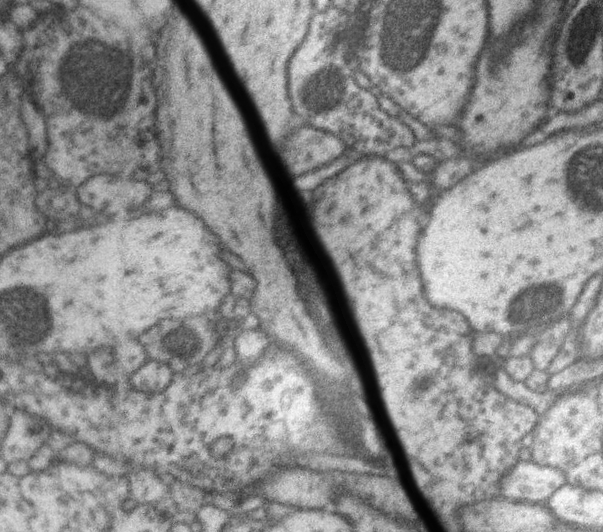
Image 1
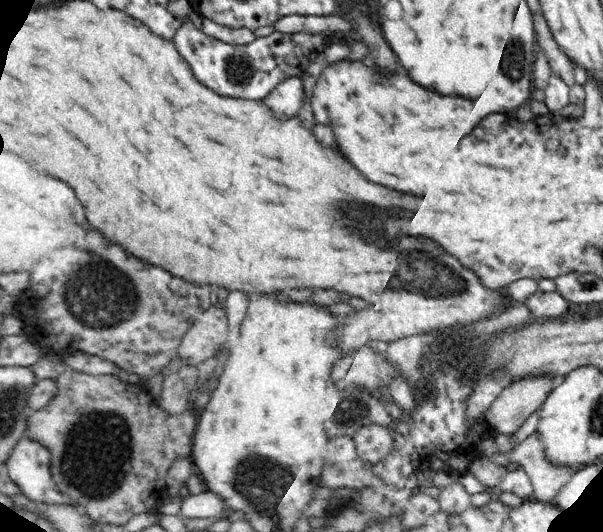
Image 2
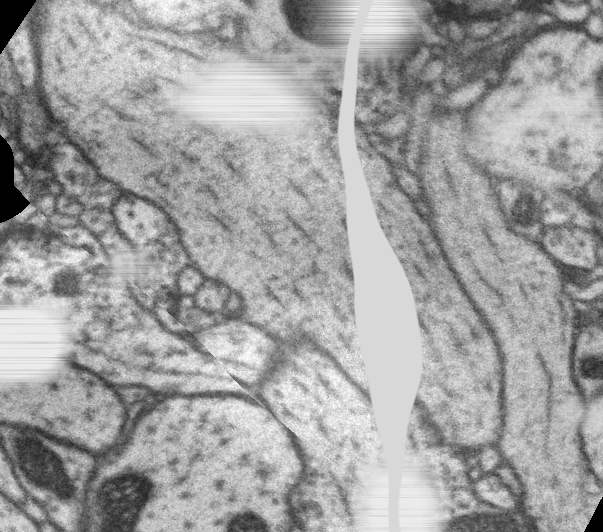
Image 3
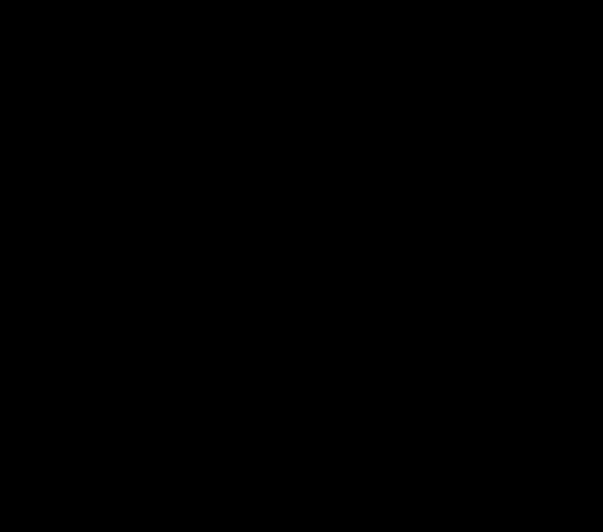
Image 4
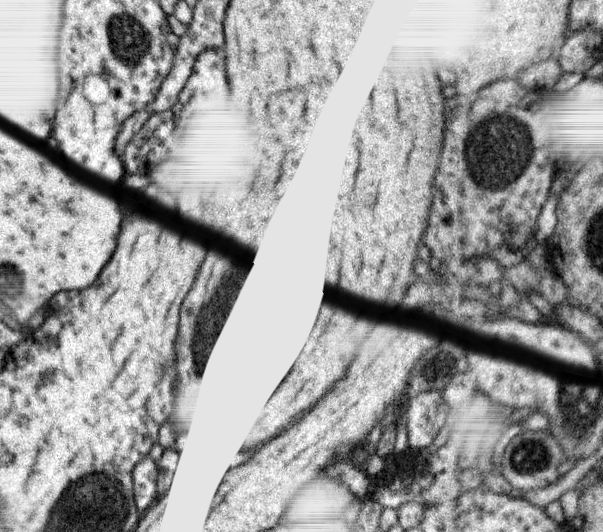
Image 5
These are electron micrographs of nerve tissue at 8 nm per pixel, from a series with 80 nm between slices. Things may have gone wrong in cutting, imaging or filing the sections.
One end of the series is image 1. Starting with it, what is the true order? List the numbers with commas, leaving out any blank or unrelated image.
1, 2, 5, 3

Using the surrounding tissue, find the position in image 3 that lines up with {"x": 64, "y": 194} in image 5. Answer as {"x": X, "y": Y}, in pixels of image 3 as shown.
{"x": 199, "y": 443}

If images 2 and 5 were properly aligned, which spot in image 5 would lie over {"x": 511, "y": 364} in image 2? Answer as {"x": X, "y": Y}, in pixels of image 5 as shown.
{"x": 283, "y": 478}

